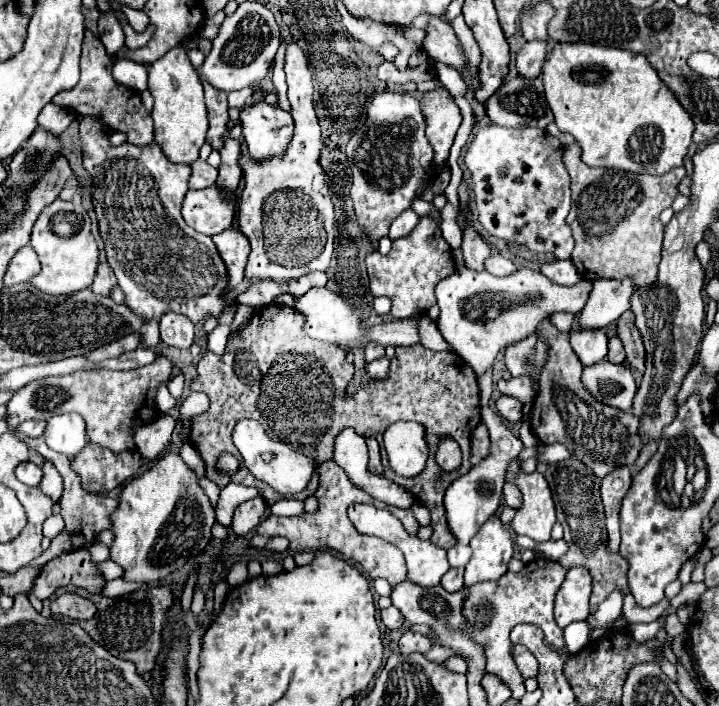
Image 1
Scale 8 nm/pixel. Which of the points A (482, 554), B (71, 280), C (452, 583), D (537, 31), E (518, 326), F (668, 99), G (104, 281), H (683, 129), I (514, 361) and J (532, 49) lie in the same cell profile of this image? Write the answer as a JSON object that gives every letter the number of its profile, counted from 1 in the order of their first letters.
{"A":1,"B":2,"C":3,"D":4,"E":5,"F":6,"G":7,"H":6,"I":8,"J":9}

